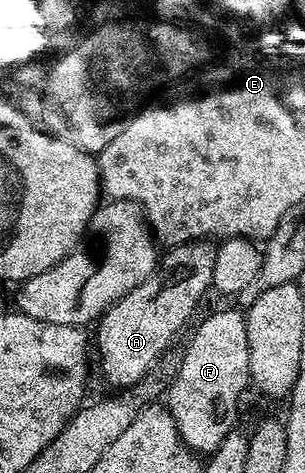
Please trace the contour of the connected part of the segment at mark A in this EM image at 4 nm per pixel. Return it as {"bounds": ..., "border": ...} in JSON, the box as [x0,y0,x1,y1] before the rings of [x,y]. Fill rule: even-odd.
{"bounds":[96,240,215,390],"border":[[[209,240],[175,245],[161,258],[154,274],[117,301],[96,322],[96,357],[102,360],[102,377],[111,390],[126,389],[144,379],[146,372],[165,352],[173,350],[174,340],[195,320],[194,308],[212,289],[215,246]]]}

